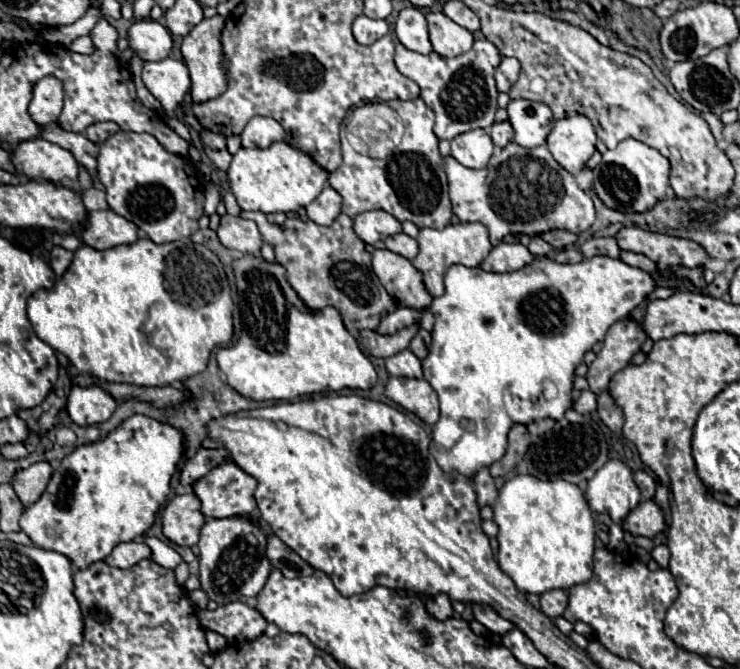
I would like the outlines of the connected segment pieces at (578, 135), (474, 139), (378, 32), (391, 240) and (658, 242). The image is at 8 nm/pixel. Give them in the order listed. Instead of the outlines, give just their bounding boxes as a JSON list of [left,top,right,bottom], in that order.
[[548,116,596,174],[450,128,494,168],[352,16,388,44],[384,232,418,260],[616,226,706,268]]

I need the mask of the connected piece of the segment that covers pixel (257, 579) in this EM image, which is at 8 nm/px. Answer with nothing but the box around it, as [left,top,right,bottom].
[200,516,272,604]

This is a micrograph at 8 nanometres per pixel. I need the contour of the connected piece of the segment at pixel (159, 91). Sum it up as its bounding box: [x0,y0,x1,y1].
[142,58,190,114]

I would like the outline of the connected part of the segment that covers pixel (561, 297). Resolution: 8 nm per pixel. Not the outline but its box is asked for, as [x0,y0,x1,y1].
[422,256,656,478]

